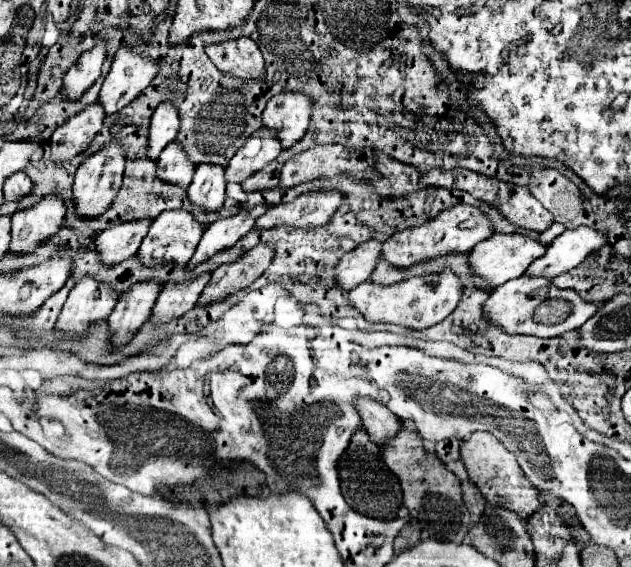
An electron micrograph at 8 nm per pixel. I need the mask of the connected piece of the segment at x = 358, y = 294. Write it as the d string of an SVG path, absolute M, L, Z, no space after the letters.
M452 271L430 277L412 277L392 287L364 283L348 291L348 303L370 323L396 323L406 329L426 329L444 321L460 301L460 281Z

